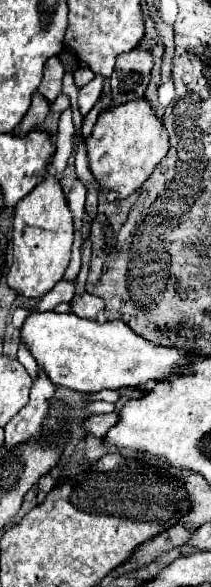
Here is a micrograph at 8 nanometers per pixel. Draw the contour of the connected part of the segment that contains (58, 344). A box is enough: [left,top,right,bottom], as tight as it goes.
[19,311,187,393]

